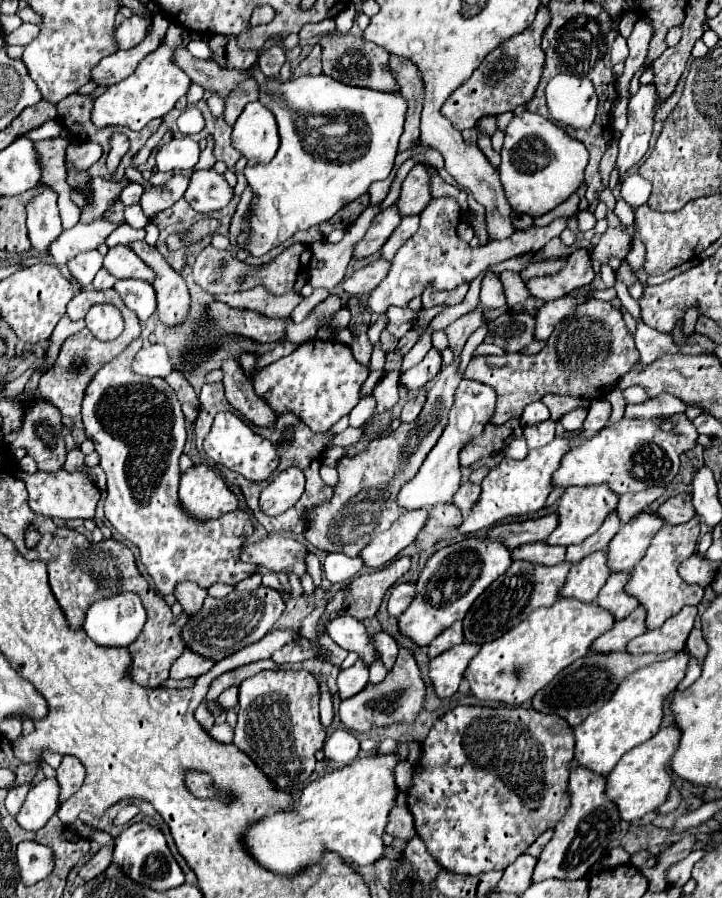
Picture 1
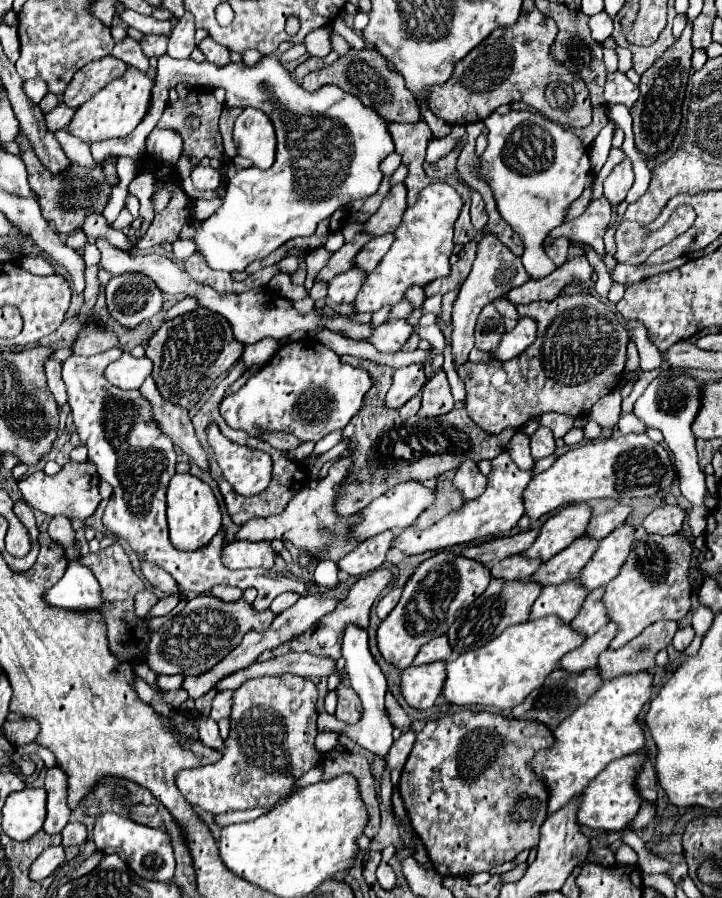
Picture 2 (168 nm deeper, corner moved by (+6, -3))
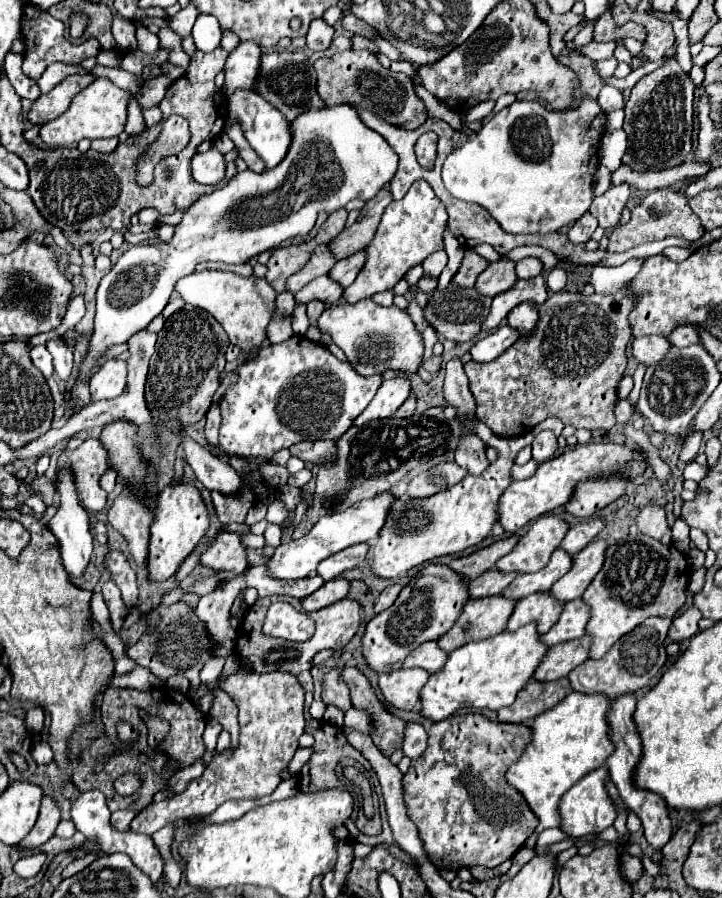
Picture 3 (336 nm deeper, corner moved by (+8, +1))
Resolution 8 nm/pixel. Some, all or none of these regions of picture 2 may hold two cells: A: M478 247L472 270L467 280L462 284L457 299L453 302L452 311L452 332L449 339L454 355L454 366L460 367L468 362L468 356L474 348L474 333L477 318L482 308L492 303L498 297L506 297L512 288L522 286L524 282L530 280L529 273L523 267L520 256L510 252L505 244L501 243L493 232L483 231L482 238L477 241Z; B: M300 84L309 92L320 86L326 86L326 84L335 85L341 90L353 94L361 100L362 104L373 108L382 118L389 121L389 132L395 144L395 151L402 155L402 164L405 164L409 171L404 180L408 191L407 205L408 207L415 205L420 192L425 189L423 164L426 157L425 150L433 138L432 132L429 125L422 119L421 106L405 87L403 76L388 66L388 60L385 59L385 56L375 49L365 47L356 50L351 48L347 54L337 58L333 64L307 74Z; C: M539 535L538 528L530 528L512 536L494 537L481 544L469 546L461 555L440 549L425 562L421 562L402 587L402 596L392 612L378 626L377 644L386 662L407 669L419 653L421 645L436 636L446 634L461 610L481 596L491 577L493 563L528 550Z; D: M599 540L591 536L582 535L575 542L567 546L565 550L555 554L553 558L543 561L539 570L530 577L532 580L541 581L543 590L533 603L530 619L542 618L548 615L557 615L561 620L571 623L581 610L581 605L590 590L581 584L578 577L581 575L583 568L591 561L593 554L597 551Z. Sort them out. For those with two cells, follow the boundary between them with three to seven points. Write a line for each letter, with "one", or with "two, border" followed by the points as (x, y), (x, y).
A: one
B: two, border (421, 119), (414, 122), (389, 123)
C: two, border (461, 555), (481, 561), (489, 567)
D: two, border (577, 579), (570, 578), (563, 582), (549, 583), (544, 586)

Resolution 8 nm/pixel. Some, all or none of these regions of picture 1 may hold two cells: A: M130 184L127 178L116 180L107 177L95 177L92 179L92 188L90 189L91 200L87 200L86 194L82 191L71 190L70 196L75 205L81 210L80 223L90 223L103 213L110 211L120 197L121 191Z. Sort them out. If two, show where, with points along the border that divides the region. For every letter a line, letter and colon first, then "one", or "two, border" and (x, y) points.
A: one

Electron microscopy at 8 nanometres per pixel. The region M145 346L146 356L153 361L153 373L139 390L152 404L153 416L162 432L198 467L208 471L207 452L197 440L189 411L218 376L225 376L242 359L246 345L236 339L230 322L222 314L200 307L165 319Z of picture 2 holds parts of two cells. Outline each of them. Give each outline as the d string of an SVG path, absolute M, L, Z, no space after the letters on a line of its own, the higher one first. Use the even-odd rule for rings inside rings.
M200 307L172 319L165 319L146 345L146 356L153 361L152 377L159 392L174 404L191 409L220 375L230 371L245 351L236 339L230 322L218 312Z
M148 377L139 390L152 404L153 416L162 432L170 436L175 447L186 453L198 467L208 471L207 452L197 440L192 418L189 416L190 409L165 399L157 389L153 377Z

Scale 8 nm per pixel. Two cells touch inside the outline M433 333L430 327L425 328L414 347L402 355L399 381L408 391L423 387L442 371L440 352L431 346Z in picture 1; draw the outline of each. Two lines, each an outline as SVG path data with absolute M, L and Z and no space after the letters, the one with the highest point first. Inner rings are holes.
M430 327L425 328L423 334L421 334L420 339L418 339L414 347L412 347L406 355L402 355L403 363L400 369L401 372L408 371L410 367L417 365L417 363L423 360L425 355L427 355L427 352L432 349L431 335L433 333L434 331Z
M434 348L430 349L421 362L410 367L408 371L400 372L401 386L408 391L413 391L434 380L442 371L441 359L439 351Z

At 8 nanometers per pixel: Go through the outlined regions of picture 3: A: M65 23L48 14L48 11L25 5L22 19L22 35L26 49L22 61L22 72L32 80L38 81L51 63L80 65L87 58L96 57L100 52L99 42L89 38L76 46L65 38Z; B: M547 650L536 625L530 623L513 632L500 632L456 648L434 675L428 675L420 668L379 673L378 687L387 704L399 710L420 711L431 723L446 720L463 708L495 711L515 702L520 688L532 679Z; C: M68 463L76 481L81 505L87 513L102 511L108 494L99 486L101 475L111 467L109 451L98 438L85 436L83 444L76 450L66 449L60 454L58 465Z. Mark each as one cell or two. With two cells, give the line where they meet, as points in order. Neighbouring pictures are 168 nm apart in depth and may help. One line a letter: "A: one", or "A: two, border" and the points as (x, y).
A: one
B: two, border (430, 675), (419, 689), (418, 701), (420, 710)
C: one

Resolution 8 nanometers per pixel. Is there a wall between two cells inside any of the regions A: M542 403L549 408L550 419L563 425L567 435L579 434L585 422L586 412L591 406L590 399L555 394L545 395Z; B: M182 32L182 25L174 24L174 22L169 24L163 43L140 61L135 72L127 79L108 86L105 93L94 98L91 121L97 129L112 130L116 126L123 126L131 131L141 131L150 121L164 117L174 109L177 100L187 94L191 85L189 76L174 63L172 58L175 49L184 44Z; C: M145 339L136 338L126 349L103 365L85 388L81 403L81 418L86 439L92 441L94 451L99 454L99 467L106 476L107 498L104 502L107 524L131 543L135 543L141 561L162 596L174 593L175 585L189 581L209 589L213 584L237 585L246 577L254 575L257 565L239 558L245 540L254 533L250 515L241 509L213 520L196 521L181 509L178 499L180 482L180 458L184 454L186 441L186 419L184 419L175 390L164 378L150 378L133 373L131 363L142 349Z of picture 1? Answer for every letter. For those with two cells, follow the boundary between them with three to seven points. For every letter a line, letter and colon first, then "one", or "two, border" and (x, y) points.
A: two, border (586, 411), (582, 408), (570, 410), (558, 422)
B: one
C: one

